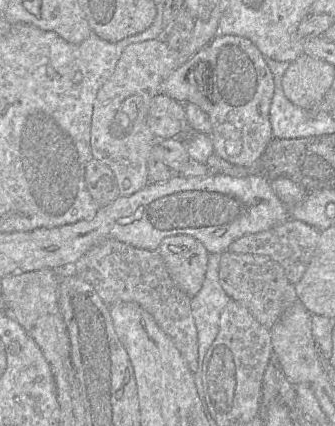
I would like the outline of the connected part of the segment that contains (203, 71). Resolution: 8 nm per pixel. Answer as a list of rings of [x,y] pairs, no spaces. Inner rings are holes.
[[[218,34],[188,62],[190,60],[197,86],[196,99],[192,103],[198,105],[209,117],[214,153],[234,165],[253,168],[273,138],[269,112],[275,86],[265,56],[246,37]]]

